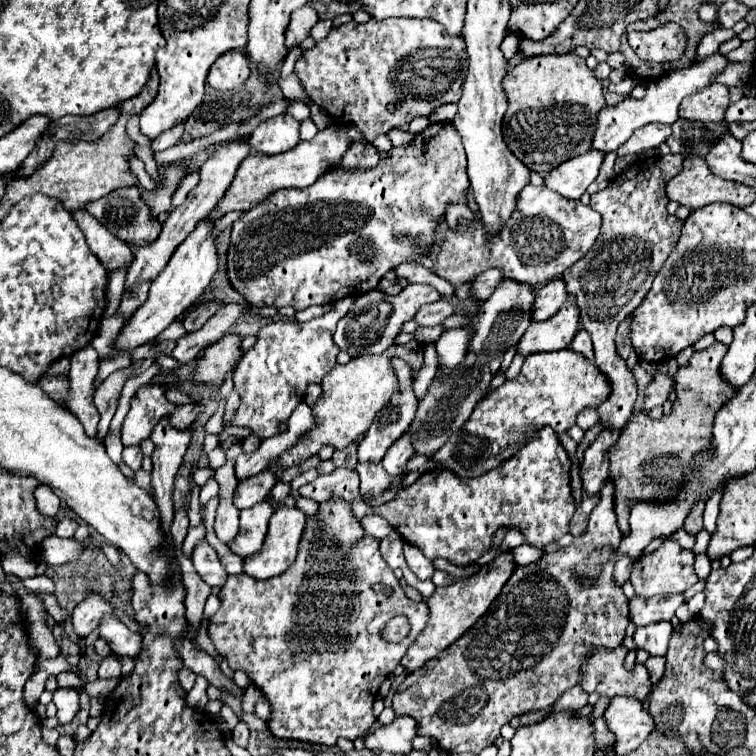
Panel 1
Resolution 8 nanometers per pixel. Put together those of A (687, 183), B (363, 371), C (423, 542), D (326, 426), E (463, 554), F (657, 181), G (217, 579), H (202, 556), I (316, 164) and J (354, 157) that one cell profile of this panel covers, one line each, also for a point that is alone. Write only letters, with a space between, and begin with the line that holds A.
A
B D
C E
F
G H
I
J

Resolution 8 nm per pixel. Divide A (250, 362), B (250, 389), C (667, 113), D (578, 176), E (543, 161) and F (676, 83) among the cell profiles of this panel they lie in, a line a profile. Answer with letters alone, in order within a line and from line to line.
A B
C F
D
E

